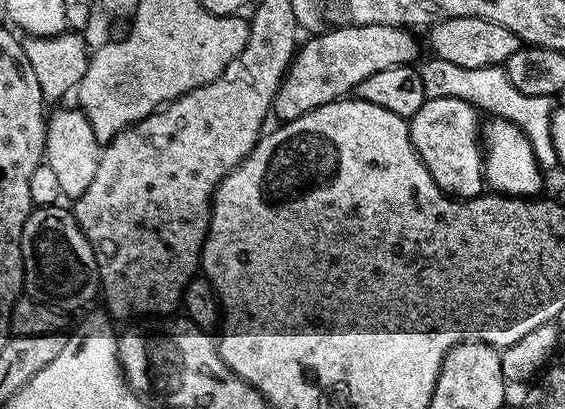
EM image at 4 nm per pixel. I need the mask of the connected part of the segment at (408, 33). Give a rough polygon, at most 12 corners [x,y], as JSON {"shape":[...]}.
{"shape":[[343,23],[308,36],[279,84],[280,122],[418,62],[401,27]]}

